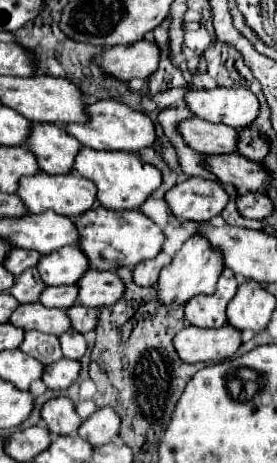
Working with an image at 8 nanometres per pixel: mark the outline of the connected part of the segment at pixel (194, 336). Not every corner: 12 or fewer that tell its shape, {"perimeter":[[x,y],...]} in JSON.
{"perimeter":[[185,327],[173,339],[181,361],[219,361],[239,349],[241,333]]}

